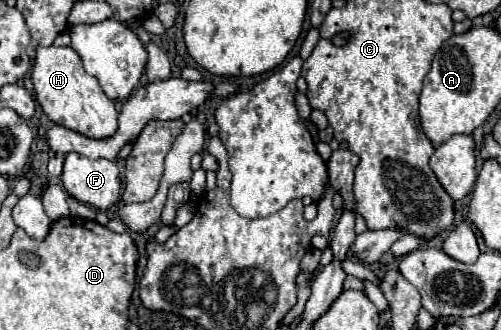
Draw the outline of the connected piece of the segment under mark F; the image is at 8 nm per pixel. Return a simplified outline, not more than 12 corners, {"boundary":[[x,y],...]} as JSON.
{"boundary":[[67,154],[67,194],[95,210],[121,198],[115,162]]}

